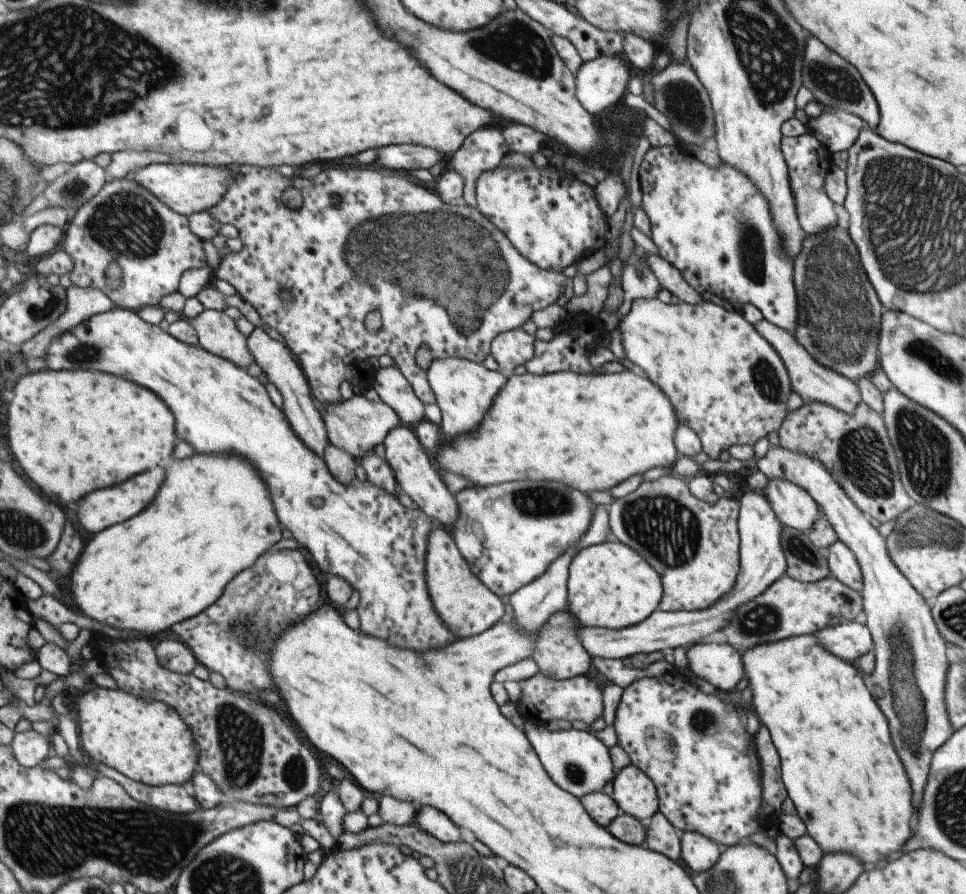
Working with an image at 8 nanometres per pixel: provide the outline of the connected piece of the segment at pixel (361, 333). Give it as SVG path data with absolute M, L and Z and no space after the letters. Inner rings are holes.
M231 165L234 182L231 183L226 193L221 197L215 206L212 206L207 212L210 217L219 224L231 224L237 229L238 238L241 241L241 249L239 252L225 250L221 252L221 260L218 262L216 269L211 271L217 279L228 282L238 295L245 302L249 302L256 310L256 314L260 320L268 326L272 326L283 336L285 346L291 351L297 364L300 366L314 404L317 407L327 407L335 401L341 400L338 394L339 384L346 380L352 388L360 393L363 388L367 388L372 381L374 369L369 366L367 358L369 356L383 356L386 354L393 360L401 374L408 380L409 386L412 386L415 396L422 404L434 403L434 394L429 388L426 372L421 371L413 356L420 344L426 344L431 349L434 358L443 357L459 357L467 359L474 363L481 361L490 354L491 341L499 334L511 329L515 329L530 318L533 311L539 309L549 309L555 305L561 291L563 291L564 283L567 279L562 272L546 271L537 268L531 264L522 254L519 254L508 238L495 226L492 225L483 214L475 209L469 209L461 201L447 204L444 203L437 194L427 190L424 186L417 184L407 176L404 172L392 171L391 169L382 168L380 170L371 170L371 168L327 168L320 170L315 177L305 178L295 174L291 177L281 176L277 168L263 167L253 165ZM287 188L295 188L302 195L302 203L297 210L292 210L283 205L280 196L283 190ZM332 196L337 196L337 202L331 200ZM279 288L286 288L293 296L293 302L289 306L283 306L279 301L277 292ZM375 310L375 314L379 314L381 318L381 328L376 334L369 334L363 325L363 318L367 312Z

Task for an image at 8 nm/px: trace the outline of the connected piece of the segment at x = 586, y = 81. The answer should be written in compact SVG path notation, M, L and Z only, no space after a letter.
M603 55L582 65L574 74L575 96L595 118L626 93L629 64L623 57Z

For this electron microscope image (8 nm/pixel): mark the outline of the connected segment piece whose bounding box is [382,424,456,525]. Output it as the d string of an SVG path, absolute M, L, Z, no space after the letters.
M399 424L387 432L382 442L384 460L392 470L395 482L399 484L402 492L418 506L419 510L429 518L437 520L441 525L452 524L456 519L456 500L444 482L441 474L431 468L429 458L424 448L415 436L413 427Z

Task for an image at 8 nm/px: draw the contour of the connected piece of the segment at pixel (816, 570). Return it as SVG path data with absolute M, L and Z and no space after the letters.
M782 525L780 545L789 578L812 583L829 575L826 555L807 538L805 532Z

